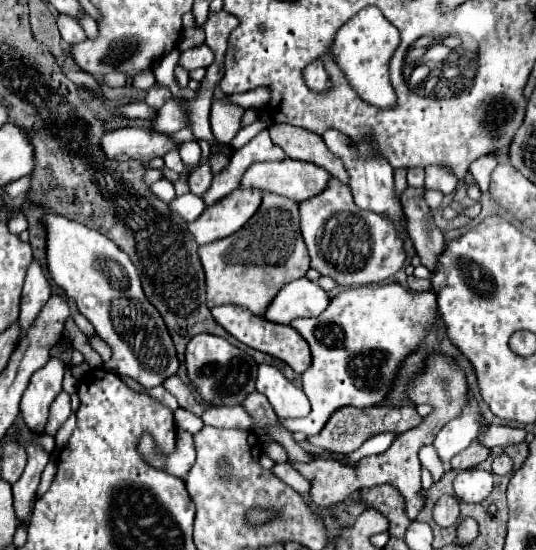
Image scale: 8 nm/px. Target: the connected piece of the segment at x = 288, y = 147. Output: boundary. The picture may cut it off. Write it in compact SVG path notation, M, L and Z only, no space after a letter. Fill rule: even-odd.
M273 123L269 127L269 135L273 143L277 143L289 157L301 159L301 161L313 161L315 165L327 169L341 183L349 183L349 175L345 173L343 161L333 157L333 153L329 153L327 145L323 143L319 135L309 133L305 129L297 129L293 125L285 125L285 123L281 125ZM309 157L315 157L315 159L309 159Z

